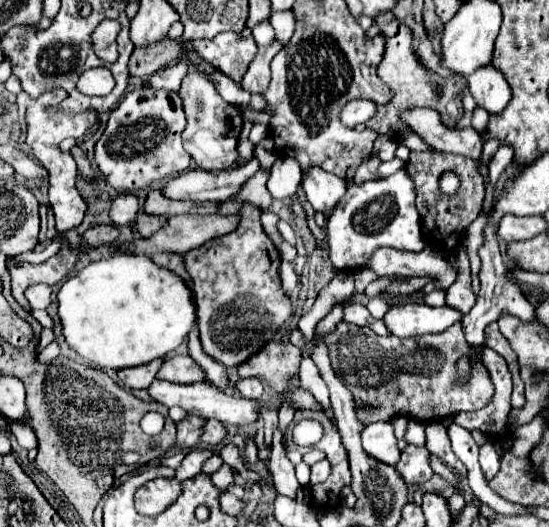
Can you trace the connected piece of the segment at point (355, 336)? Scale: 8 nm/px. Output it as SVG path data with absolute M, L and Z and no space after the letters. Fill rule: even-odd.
M340 321L338 327L324 337L324 341L326 341L326 347L328 347L332 369L338 373L338 379L350 389L350 393L354 395L354 401L356 403L376 405L384 413L384 415L378 415L378 417L364 417L362 413L358 413L358 419L364 425L370 425L374 421L390 421L398 415L414 417L414 419L420 419L422 423L426 423L428 419L430 421L440 421L440 419L446 419L450 415L458 413L458 411L482 409L482 407L486 407L486 403L490 403L490 397L494 395L494 385L490 381L490 375L488 375L486 367L480 363L480 353L476 357L472 379L462 387L454 385L454 379L456 379L454 365L456 365L458 357L470 353L470 347L466 345L460 323L452 325L444 333L422 335L422 337L414 337L414 339L398 339L398 337L378 337L378 335L374 335L374 331L370 327L358 327L358 325ZM430 407L432 407L432 415L408 415L408 413L428 411Z

